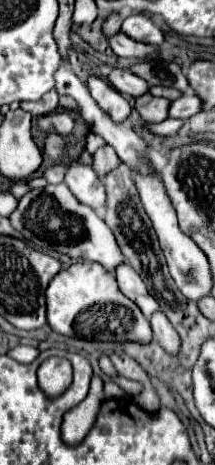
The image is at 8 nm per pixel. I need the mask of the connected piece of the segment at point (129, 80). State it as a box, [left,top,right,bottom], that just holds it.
[109,69,149,97]

